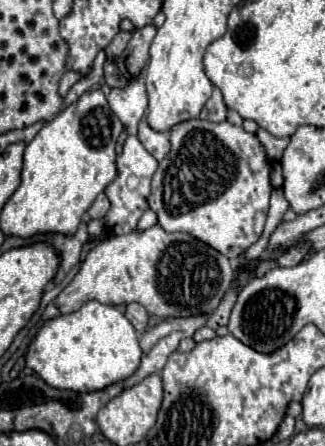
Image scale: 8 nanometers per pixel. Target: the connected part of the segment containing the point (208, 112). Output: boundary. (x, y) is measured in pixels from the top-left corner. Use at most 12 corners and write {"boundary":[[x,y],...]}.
{"boundary":[[219,88],[207,100],[199,116],[211,122],[227,118],[227,106]]}

